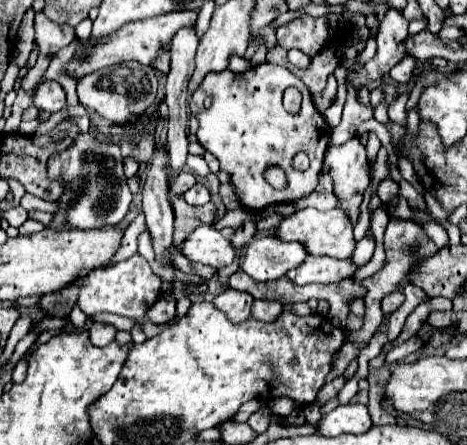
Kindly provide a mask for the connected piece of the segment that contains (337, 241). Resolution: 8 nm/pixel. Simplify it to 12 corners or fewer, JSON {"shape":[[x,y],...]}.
{"shape":[[302,209],[282,219],[276,239],[308,255],[346,259],[356,243],[340,209]]}

